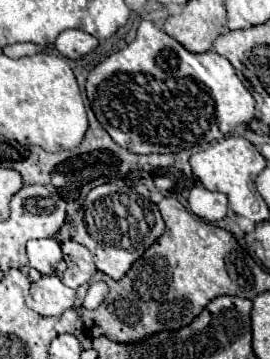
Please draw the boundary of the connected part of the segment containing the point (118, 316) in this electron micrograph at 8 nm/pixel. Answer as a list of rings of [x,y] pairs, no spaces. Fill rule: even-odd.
[[[175,197],[163,199],[157,207],[167,223],[169,237],[159,237],[119,281],[113,281],[105,273],[97,271],[93,279],[105,281],[109,285],[109,295],[95,311],[81,309],[81,299],[87,293],[87,283],[77,289],[75,307],[79,309],[85,329],[91,337],[105,335],[111,341],[135,343],[147,339],[157,331],[175,331],[187,327],[195,317],[199,317],[209,301],[219,295],[239,295],[253,299],[253,293],[243,289],[237,281],[227,281],[229,273],[225,255],[247,253],[227,229],[215,227],[195,217],[195,213],[189,213]]]

